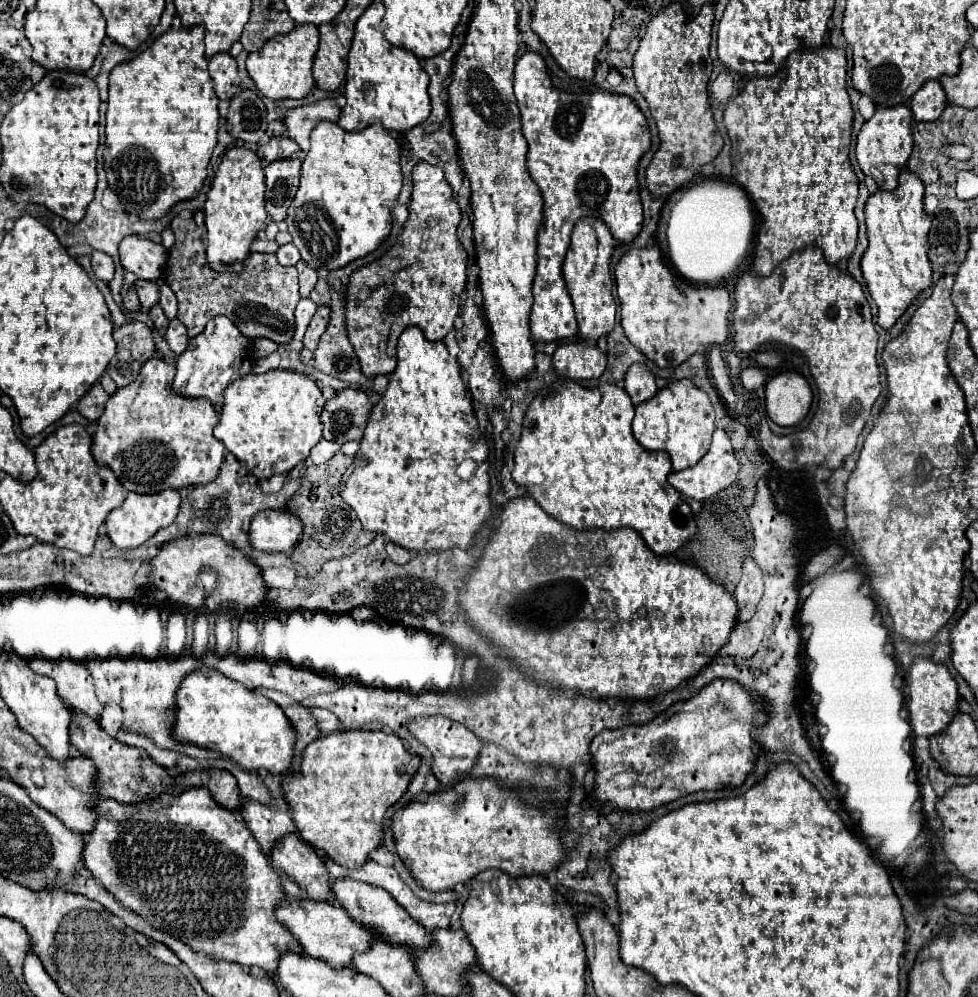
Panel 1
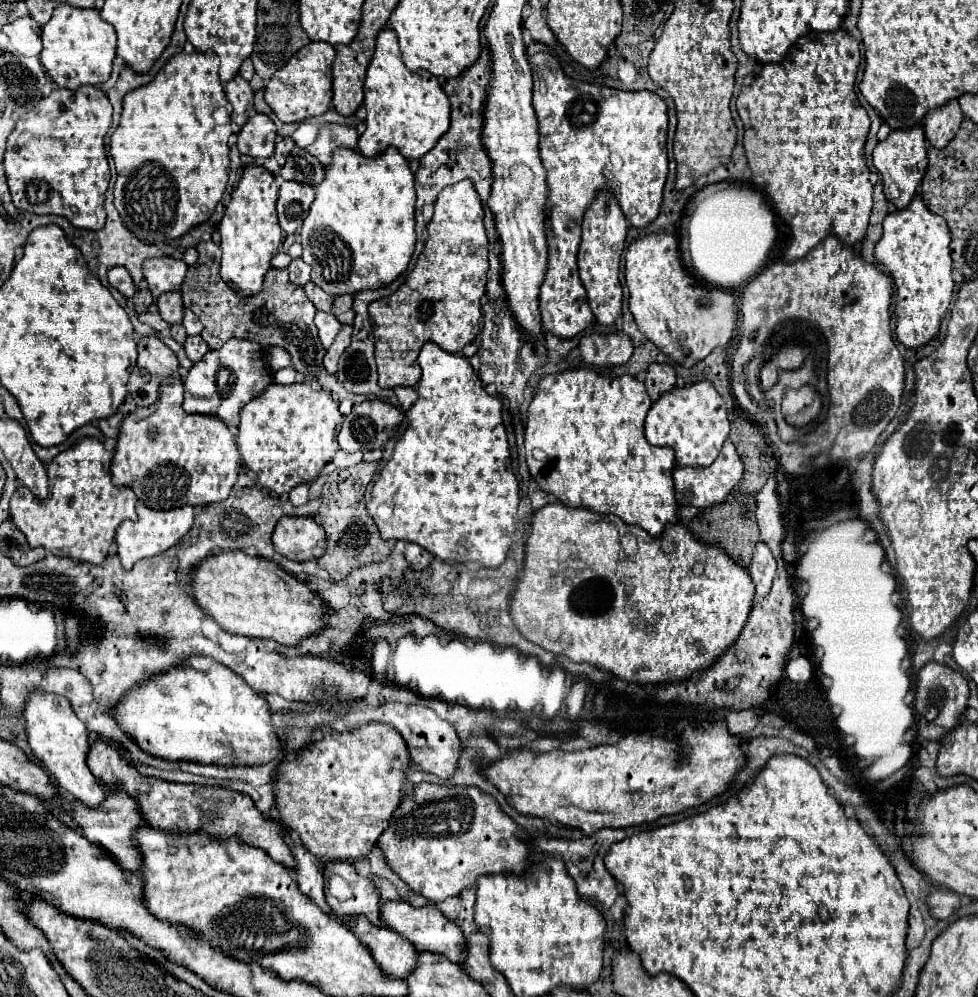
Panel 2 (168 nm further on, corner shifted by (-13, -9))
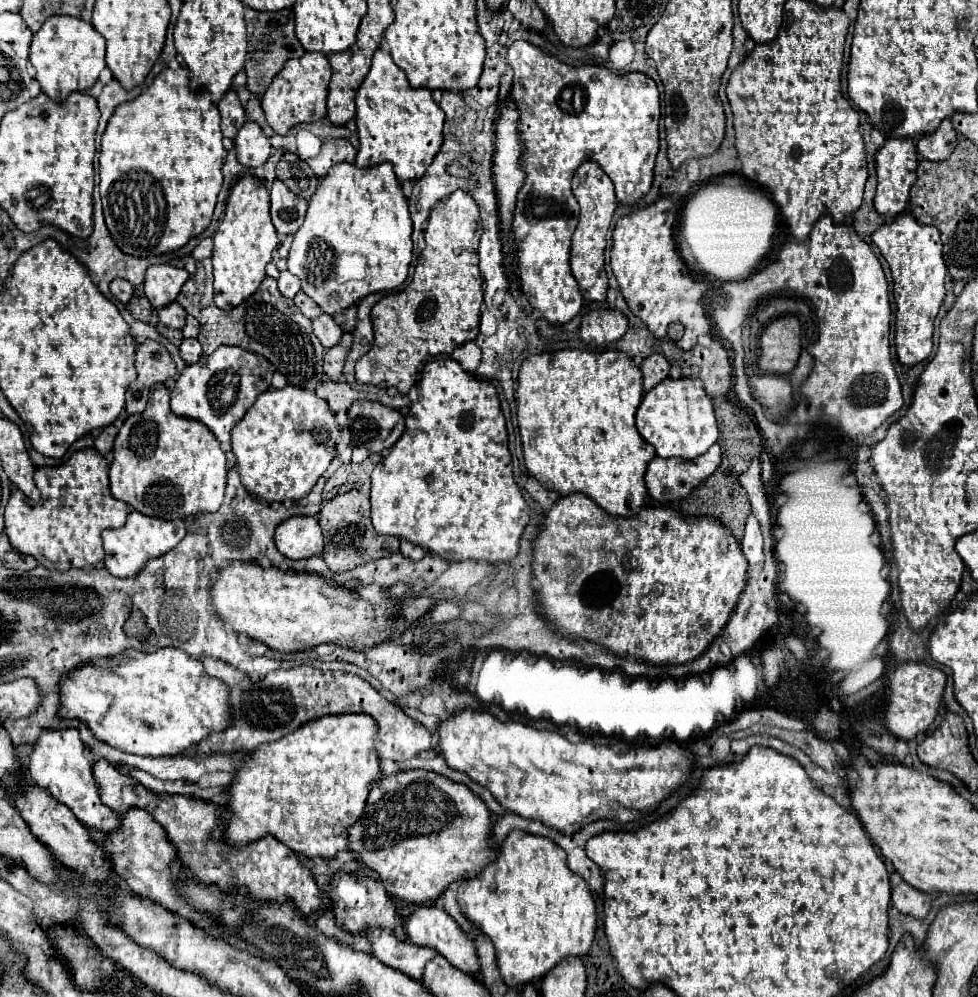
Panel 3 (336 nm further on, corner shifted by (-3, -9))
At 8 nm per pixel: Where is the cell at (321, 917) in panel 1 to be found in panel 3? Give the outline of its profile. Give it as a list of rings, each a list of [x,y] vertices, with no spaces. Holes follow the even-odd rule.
[[[382,928],[366,930],[364,934],[372,946],[372,956],[376,956],[382,964],[386,964],[398,972],[404,972],[406,976],[410,976],[414,980],[422,978],[422,970],[424,970],[426,962],[436,956],[436,952],[432,948],[416,946],[408,940],[406,942],[398,940],[394,936],[394,932],[388,932]]]

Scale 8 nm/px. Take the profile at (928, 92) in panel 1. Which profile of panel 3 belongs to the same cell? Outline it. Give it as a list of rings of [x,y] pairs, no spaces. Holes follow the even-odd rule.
[[[950,118],[942,120],[936,132],[922,134],[918,138],[918,154],[926,160],[946,160],[954,150],[958,134],[950,122]]]

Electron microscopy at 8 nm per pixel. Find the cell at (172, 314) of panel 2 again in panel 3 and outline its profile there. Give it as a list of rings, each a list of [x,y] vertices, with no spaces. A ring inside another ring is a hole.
[[[174,302],[174,304],[168,304],[166,308],[160,308],[158,310],[158,318],[168,328],[182,328],[186,312],[184,312],[184,308],[180,304]]]

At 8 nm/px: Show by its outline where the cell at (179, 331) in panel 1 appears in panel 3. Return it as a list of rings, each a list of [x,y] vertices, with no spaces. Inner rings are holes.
[[[184,338],[180,344],[180,356],[186,364],[194,364],[202,356],[202,348],[200,348],[198,340],[196,338],[188,338],[188,340]]]

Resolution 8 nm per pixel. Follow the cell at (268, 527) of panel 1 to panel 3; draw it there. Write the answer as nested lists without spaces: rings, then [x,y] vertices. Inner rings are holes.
[[[290,516],[276,528],[276,546],[290,560],[318,556],[324,548],[324,538],[318,520],[312,516]]]

